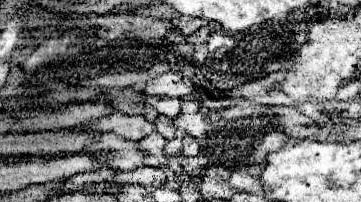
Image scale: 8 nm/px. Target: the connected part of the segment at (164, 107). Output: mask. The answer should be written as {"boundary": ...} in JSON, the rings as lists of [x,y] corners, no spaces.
{"boundary":[[[146,97],[146,103],[152,105],[158,113],[168,115],[172,119],[180,113],[182,107],[182,99],[174,99],[174,97]]]}

